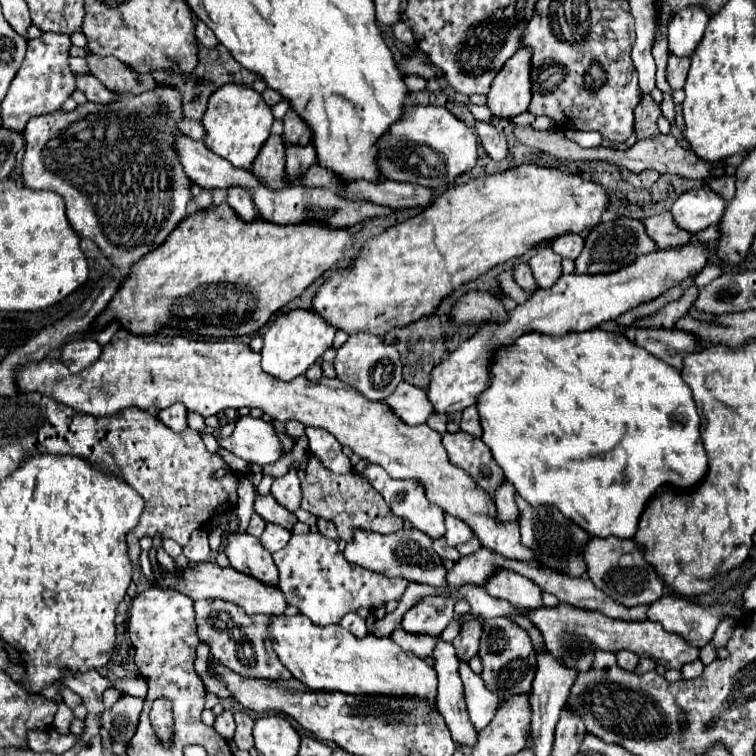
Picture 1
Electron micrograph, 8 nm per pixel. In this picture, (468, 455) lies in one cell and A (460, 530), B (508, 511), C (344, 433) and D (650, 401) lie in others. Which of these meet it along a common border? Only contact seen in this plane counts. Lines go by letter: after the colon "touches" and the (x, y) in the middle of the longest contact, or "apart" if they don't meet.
A: apart
B: touches (498, 488)
C: touches (464, 470)
D: touches (493, 458)

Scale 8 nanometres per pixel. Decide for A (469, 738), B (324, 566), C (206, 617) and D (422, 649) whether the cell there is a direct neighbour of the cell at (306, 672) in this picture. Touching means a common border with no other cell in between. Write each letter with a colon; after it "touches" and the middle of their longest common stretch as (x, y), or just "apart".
A: touches (436, 685)
B: touches (315, 624)
C: touches (275, 652)
D: touches (410, 651)

